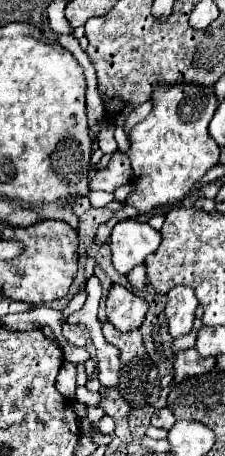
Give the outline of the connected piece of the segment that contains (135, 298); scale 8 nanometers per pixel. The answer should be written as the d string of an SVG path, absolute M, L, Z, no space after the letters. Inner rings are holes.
M114 284L110 288L106 298L106 318L116 330L130 332L140 328L146 310L148 302L138 294L126 290L120 284Z

